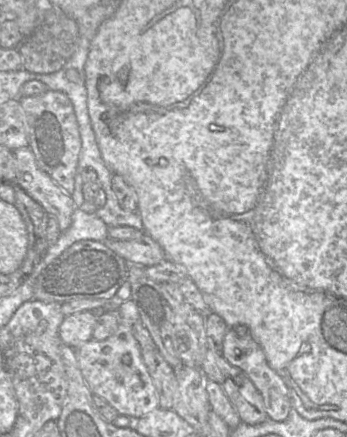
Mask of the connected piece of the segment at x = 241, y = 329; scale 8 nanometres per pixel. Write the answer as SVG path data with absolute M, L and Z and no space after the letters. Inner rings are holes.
M239 325L228 328L223 340L222 354L231 365L240 368L255 385L263 398L269 418L274 421L287 419L292 409L288 388L279 374L271 368L263 349L252 338L246 326Z

